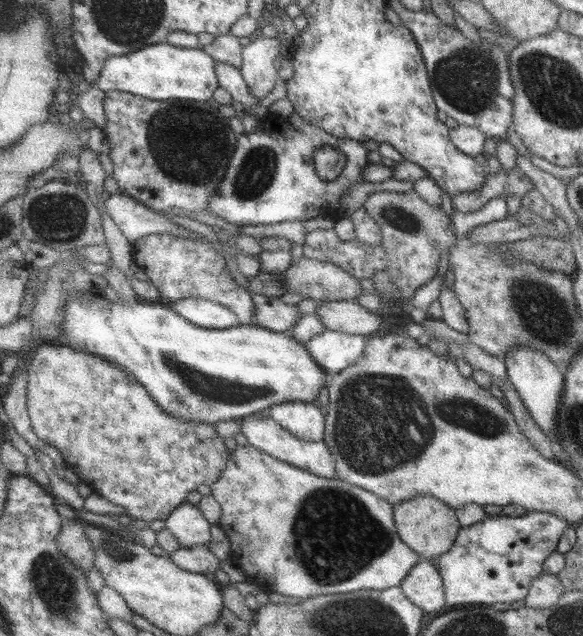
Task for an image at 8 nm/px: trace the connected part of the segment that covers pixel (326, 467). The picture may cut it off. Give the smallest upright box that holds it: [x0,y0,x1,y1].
[242,415,337,478]

